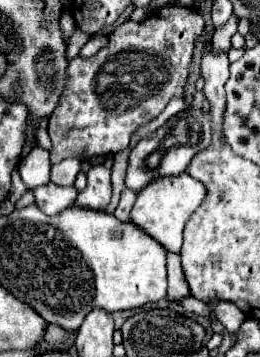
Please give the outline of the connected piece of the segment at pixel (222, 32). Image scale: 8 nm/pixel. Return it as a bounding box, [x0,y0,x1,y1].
[212,16,238,54]

